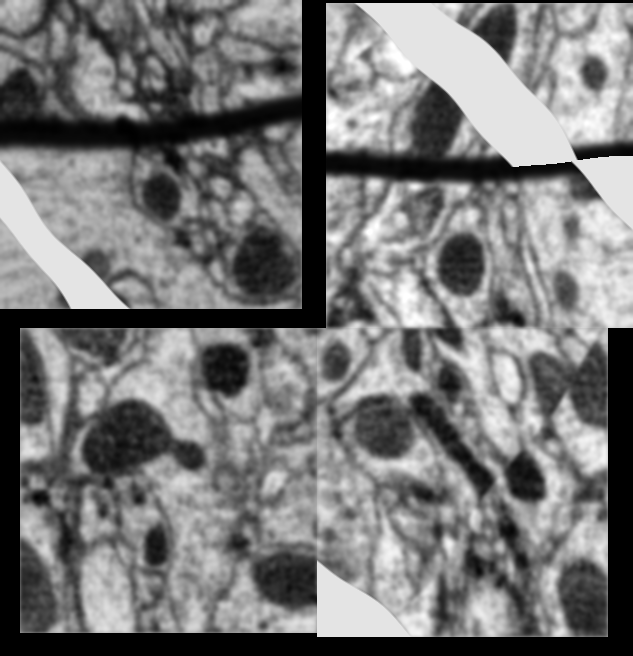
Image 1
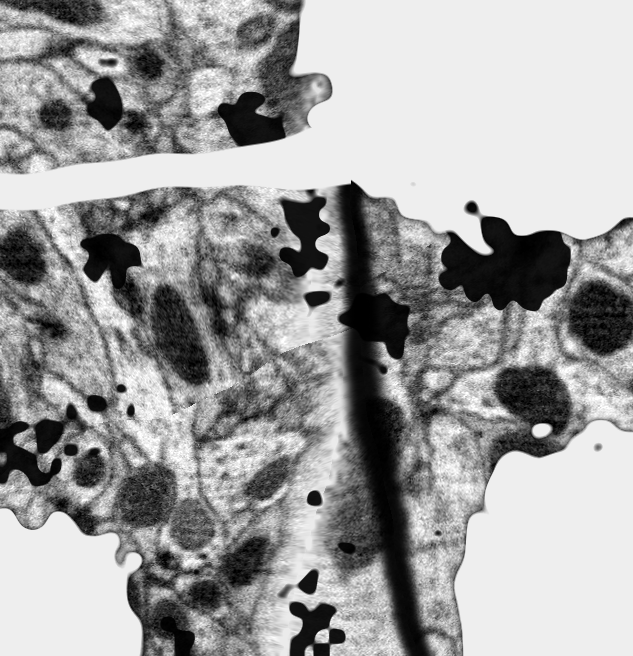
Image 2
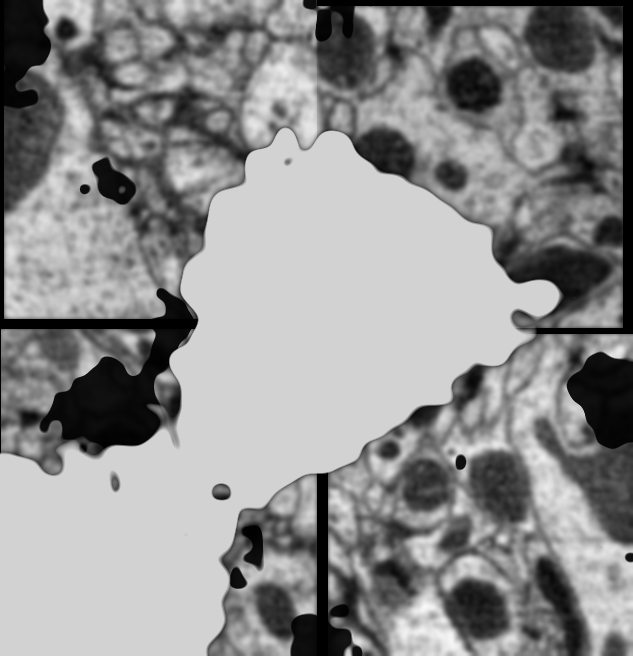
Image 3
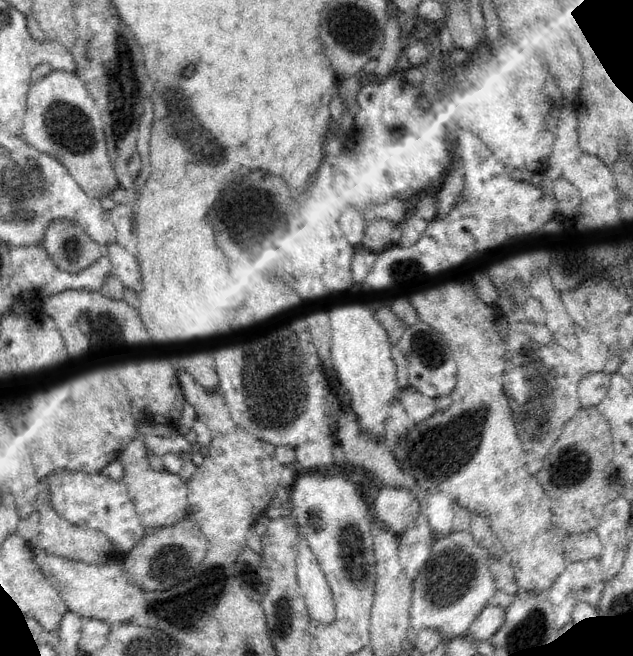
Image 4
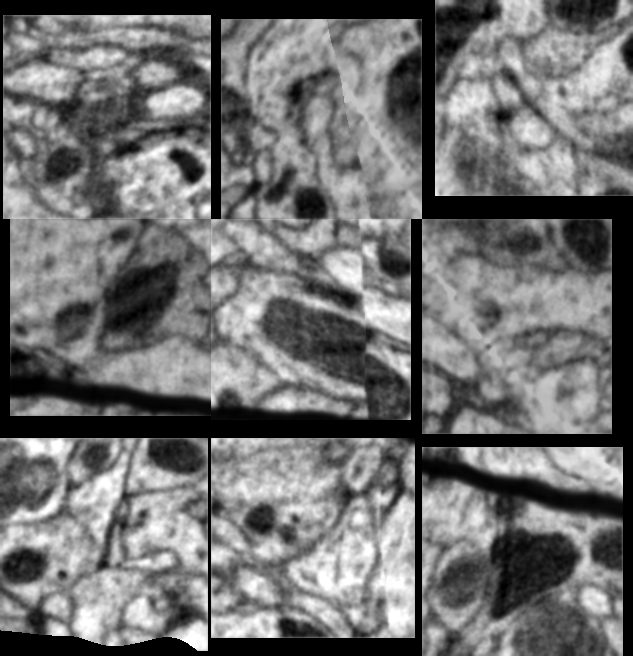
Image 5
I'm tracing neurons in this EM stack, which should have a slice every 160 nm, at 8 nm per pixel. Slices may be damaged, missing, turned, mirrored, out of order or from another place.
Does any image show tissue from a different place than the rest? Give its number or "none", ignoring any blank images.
none

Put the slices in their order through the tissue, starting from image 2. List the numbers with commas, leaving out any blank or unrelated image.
2, 3, 1, 4, 5

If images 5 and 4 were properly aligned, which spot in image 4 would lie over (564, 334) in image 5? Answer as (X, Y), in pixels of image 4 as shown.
(487, 532)

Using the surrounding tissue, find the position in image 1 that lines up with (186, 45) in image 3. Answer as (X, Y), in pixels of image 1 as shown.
(157, 43)

